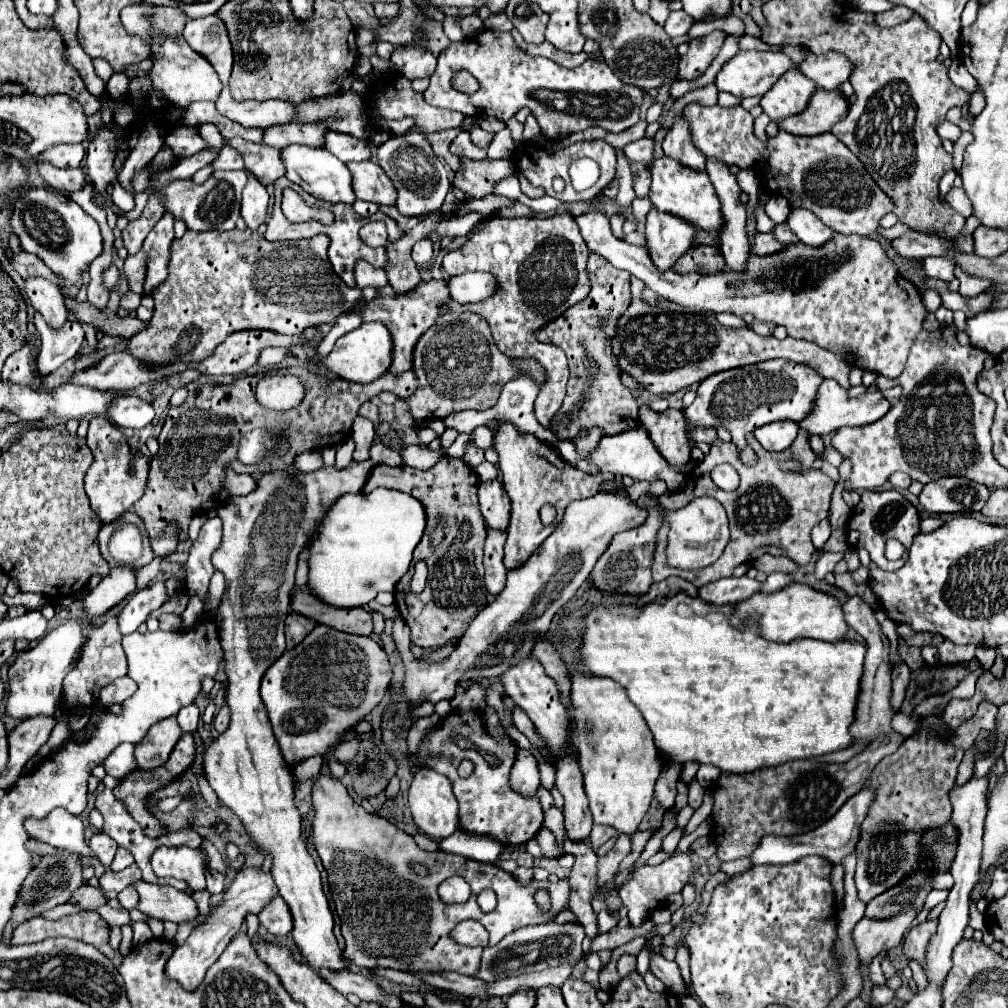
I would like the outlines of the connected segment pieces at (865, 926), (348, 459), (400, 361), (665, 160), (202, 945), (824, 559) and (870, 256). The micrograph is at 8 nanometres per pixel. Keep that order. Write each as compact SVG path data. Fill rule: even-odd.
M909 908L907 912L889 920L871 920L871 918L859 920L853 932L855 948L859 950L859 962L869 964L877 954L889 952L891 948L899 946L903 934L909 930L915 916L917 910Z
M349 438L345 440L341 446L339 446L339 452L337 452L337 460L335 460L335 468L347 468L351 462L353 462L353 448L355 448L355 442Z
M431 280L431 282L421 282L411 294L405 296L377 296L373 298L365 308L363 308L363 322L383 322L387 324L387 330L391 332L391 340L395 340L395 352L393 362L391 362L391 372L401 374L405 370L411 370L411 352L417 342L417 338L433 326L437 320L441 306L451 300L447 280Z
M669 156L655 158L651 164L649 198L657 210L687 218L705 232L717 232L721 228L721 214L719 214L721 206L709 176L705 172L695 172L693 168L683 168L683 164L679 164L677 160L671 160Z
M249 868L249 870L241 870L237 874L237 878L233 880L233 884L229 886L223 902L217 906L215 912L211 912L205 922L201 926L197 926L191 936L187 938L187 942L183 946L177 946L175 952L171 954L171 958L165 964L165 976L169 980L175 980L177 984L181 984L181 988L193 992L205 978L205 972L209 970L209 966L221 956L221 952L227 948L227 944L231 942L231 938L237 934L237 930L241 928L243 918L253 912L257 914L263 904L267 904L271 898L275 898L279 894L273 876L267 872L261 872L259 868Z
M827 552L823 556L819 556L817 560L817 568L815 568L815 576L817 578L823 578L827 572L831 572L835 568L835 564L843 558L843 554L833 554L833 552Z
M599 210L585 212L575 220L581 228L581 236L589 252L603 256L615 268L631 272L661 298L681 304L689 309L689 312L700 314L708 312L729 313L735 316L753 314L761 322L775 322L779 326L785 326L787 334L793 338L815 342L825 350L841 354L851 366L863 366L865 370L877 372L881 376L895 378L903 372L911 344L915 342L915 336L921 332L921 324L927 314L915 284L905 282L897 272L893 260L885 254L883 246L867 236L855 236L855 234L845 236L835 232L833 238L819 248L803 242L795 242L795 244L787 244L783 250L775 254L767 254L767 256L751 254L747 258L747 268L743 272L723 270L719 274L703 276L703 274L677 274L673 270L659 272L655 264L651 264L651 256L647 256L647 246L633 246L613 236L607 216Z

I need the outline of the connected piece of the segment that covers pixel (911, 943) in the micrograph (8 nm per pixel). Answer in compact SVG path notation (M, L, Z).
M925 920L919 926L911 928L909 934L903 940L903 956L909 962L917 962L921 968L925 968L925 958L927 958L927 944L931 936L937 932L938 920Z

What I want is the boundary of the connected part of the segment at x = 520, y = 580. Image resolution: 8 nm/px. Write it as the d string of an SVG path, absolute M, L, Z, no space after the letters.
M595 494L591 498L571 502L567 506L567 512L565 512L561 524L541 544L541 548L537 548L525 564L521 564L519 568L513 568L513 570L507 572L507 586L505 586L505 590L501 594L497 594L495 600L491 604L487 604L483 608L483 612L479 612L479 616L475 616L475 620L469 624L469 628L465 630L465 634L459 640L459 644L453 650L453 654L445 660L445 664L421 664L421 662L417 662L410 650L410 628L402 617L397 617L393 621L392 634L395 644L397 644L397 650L399 650L401 658L403 658L403 664L405 664L405 684L403 684L403 688L405 688L405 702L407 704L415 704L415 702L431 700L433 704L437 704L441 698L449 698L451 700L459 680L477 680L479 676L481 678L501 676L503 672L507 672L507 668L511 668L511 666L519 664L519 662L523 662L525 658L533 656L535 640L547 632L553 614L565 602L569 602L575 596L577 588L589 578L597 558L609 546L611 536L615 532L639 526L645 520L645 516L647 516L647 512L637 508L633 500L621 498L621 496L615 496L615 494Z

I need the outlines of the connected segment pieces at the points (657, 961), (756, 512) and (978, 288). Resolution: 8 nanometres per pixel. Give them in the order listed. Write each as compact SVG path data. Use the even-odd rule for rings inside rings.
M651 948L651 966L649 968L667 988L675 988L675 992L679 992L679 996L689 996L679 966L675 962L665 960L661 954L655 954L653 948Z
M803 430L795 438L795 442L785 452L779 452L779 454L763 450L756 438L753 438L752 433L746 436L746 440L757 454L755 466L743 464L733 443L718 438L715 444L711 445L711 452L703 458L703 462L693 468L691 480L685 480L683 490L663 494L663 502L661 502L665 508L681 508L697 496L711 496L711 498L719 500L725 506L729 526L731 526L731 540L723 552L723 558L719 558L717 562L713 562L711 566L707 566L703 570L671 568L667 564L667 556L665 556L667 554L667 534L669 534L670 528L667 524L663 524L663 528L657 534L657 550L655 550L655 562L653 562L653 580L655 582L665 580L669 576L681 576L681 578L689 580L691 584L695 584L697 588L701 588L709 582L731 576L739 564L753 562L755 558L759 558L765 552L775 554L775 556L789 556L799 566L805 566L811 562L811 556L815 554L815 546L811 542L811 530L823 518L827 518L827 508L829 508L829 500L831 500L833 488L835 488L835 482L829 476L825 476L821 470L813 468L815 452L809 446L809 434ZM715 458L723 458L721 462L731 462L733 468L739 472L741 484L735 492L723 492L711 480L711 470L717 466ZM787 460L801 462L803 470L801 472L783 472L781 464Z
M955 268L955 278L959 278L959 282L961 282L961 292L959 294L963 294L963 296L977 296L977 294L985 292L991 286L991 282L981 280L981 278L967 276L959 268Z

